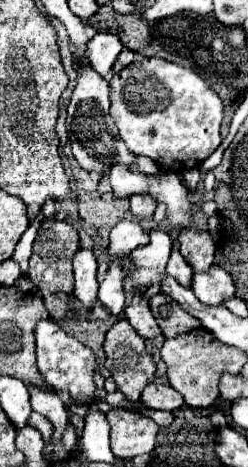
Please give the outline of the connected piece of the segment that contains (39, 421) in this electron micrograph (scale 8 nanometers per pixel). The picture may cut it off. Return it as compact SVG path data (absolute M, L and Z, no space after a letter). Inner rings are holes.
M31 413L27 425L31 425L33 429L37 429L37 431L41 433L41 437L43 437L43 443L49 445L51 433L53 433L53 425L51 425L51 421L49 421L45 415L41 415L41 413Z

